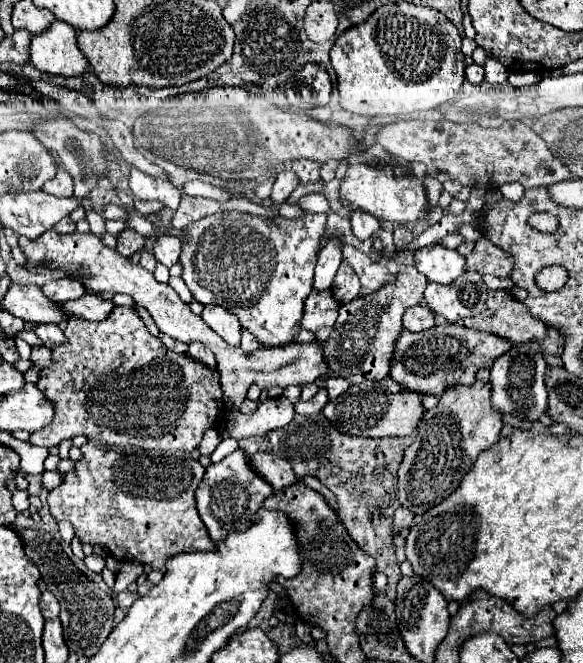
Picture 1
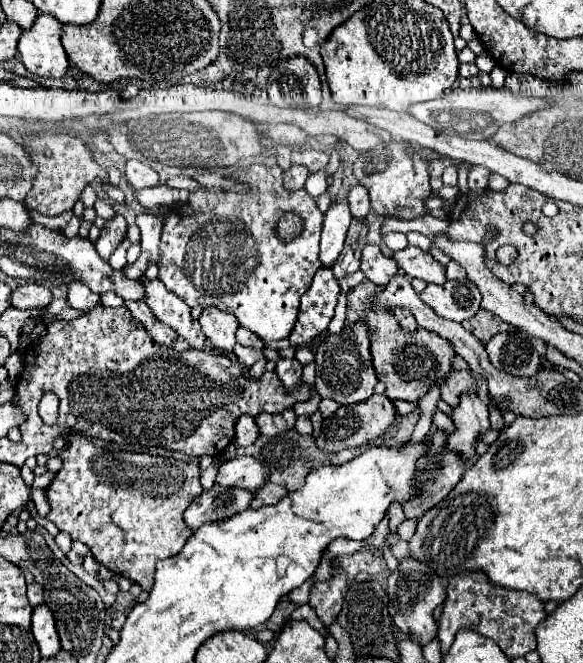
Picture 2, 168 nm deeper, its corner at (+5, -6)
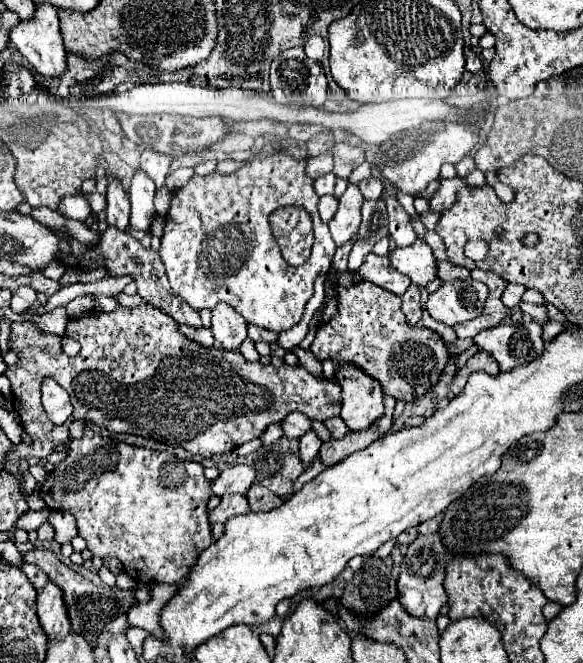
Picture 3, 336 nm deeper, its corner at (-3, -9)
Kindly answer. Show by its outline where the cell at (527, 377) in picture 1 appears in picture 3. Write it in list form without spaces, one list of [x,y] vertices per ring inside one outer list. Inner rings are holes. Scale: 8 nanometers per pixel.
[[[538,322],[500,324],[480,332],[474,338],[474,344],[488,352],[500,364],[502,372],[528,364],[544,352],[542,326]]]

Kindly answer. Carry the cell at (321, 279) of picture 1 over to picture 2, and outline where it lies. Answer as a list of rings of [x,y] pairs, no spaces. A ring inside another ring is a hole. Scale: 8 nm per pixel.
[[[346,197],[334,201],[330,209],[324,213],[324,227],[322,227],[322,239],[320,239],[320,261],[324,267],[334,265],[336,257],[340,255],[350,221],[352,221],[352,215],[350,215]]]

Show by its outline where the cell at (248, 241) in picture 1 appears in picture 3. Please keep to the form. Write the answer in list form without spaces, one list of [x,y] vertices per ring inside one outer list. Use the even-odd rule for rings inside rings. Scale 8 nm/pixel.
[[[276,152],[264,160],[250,158],[250,166],[242,166],[234,174],[208,174],[208,176],[192,176],[192,180],[174,192],[172,206],[166,216],[160,258],[166,266],[166,276],[170,280],[172,290],[194,310],[200,310],[202,324],[210,326],[210,310],[218,302],[230,304],[248,324],[266,328],[270,332],[290,330],[294,324],[302,320],[304,306],[314,294],[314,282],[318,276],[324,276],[330,270],[332,256],[336,252],[336,244],[332,244],[332,236],[328,226],[318,216],[318,194],[314,192],[314,182],[304,176],[306,160],[294,160],[284,152]],[[282,206],[302,206],[314,222],[314,246],[308,262],[302,266],[290,266],[282,254],[268,226],[268,216]]]

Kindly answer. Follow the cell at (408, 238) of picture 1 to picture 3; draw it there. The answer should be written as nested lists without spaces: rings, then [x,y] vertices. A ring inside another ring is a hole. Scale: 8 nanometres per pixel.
[[[388,194],[386,198],[388,206],[388,218],[390,218],[390,236],[394,238],[398,248],[406,248],[416,240],[416,232],[410,224],[410,216],[404,212],[404,208],[398,204],[398,200]]]

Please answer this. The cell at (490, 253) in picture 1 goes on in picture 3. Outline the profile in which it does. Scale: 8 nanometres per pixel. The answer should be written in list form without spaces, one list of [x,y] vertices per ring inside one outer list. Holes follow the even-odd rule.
[[[438,262],[438,272],[440,272],[440,280],[444,282],[454,282],[454,280],[466,280],[470,278],[470,270],[450,264],[450,262]]]

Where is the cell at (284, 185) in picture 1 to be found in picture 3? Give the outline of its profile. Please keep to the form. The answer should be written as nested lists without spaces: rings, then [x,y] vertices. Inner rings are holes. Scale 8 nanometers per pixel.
[[[324,154],[324,156],[316,156],[316,158],[308,158],[308,164],[306,164],[306,176],[316,180],[324,174],[328,174],[330,170],[334,168],[334,162],[332,162],[332,154]]]

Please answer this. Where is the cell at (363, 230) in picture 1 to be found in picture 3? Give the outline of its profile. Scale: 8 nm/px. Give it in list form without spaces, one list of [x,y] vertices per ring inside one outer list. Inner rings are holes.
[[[368,178],[368,180],[362,180],[362,182],[358,184],[358,188],[360,188],[364,200],[376,200],[376,198],[382,196],[384,184],[382,184],[382,180],[378,180],[378,178]]]

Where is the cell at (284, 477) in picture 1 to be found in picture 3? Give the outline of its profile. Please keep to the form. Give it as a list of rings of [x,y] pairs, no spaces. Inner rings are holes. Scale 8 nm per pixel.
[[[246,464],[228,466],[212,482],[212,492],[216,496],[224,496],[224,494],[230,494],[230,492],[246,494],[248,488],[254,484],[254,480],[256,480],[256,470],[252,466],[246,466]]]

